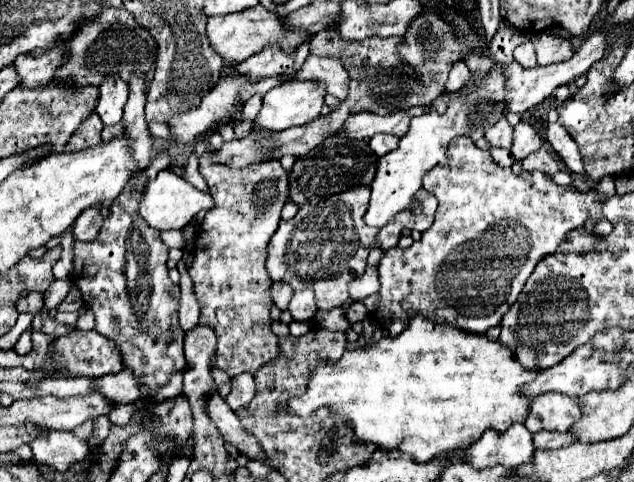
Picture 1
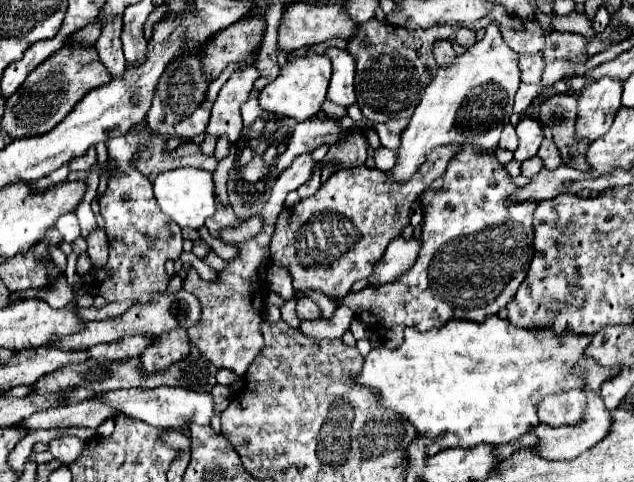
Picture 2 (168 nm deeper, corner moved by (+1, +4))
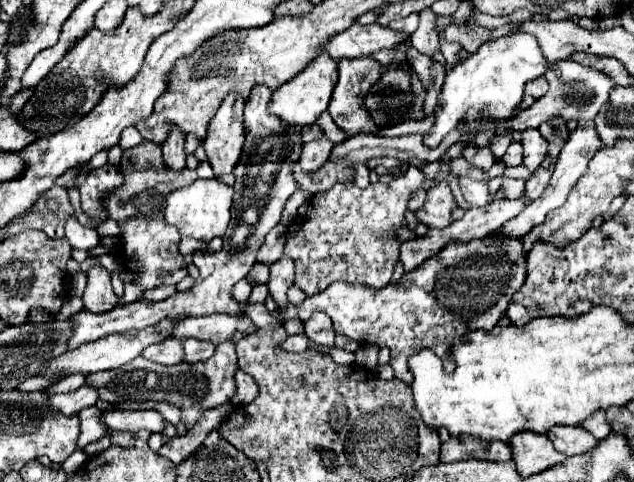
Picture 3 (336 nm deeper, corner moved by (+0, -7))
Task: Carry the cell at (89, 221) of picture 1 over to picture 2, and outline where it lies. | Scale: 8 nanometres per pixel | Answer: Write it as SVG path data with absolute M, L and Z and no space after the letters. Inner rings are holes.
M96 228L92 234L86 236L88 242L88 256L92 258L94 268L100 268L106 264L108 258L108 242L106 242L106 234L102 228Z

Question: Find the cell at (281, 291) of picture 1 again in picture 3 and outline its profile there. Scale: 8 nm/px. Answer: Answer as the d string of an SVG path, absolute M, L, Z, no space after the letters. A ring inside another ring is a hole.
M283 255L279 261L271 263L271 277L269 277L269 295L275 299L279 307L287 305L287 289L293 285L293 259Z

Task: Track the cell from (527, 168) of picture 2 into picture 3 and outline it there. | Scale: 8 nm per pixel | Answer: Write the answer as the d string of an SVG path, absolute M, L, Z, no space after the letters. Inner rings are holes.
M503 177L501 189L503 189L503 193L505 193L505 199L519 199L519 197L523 195L525 181L521 181L521 179L509 179L509 177Z

